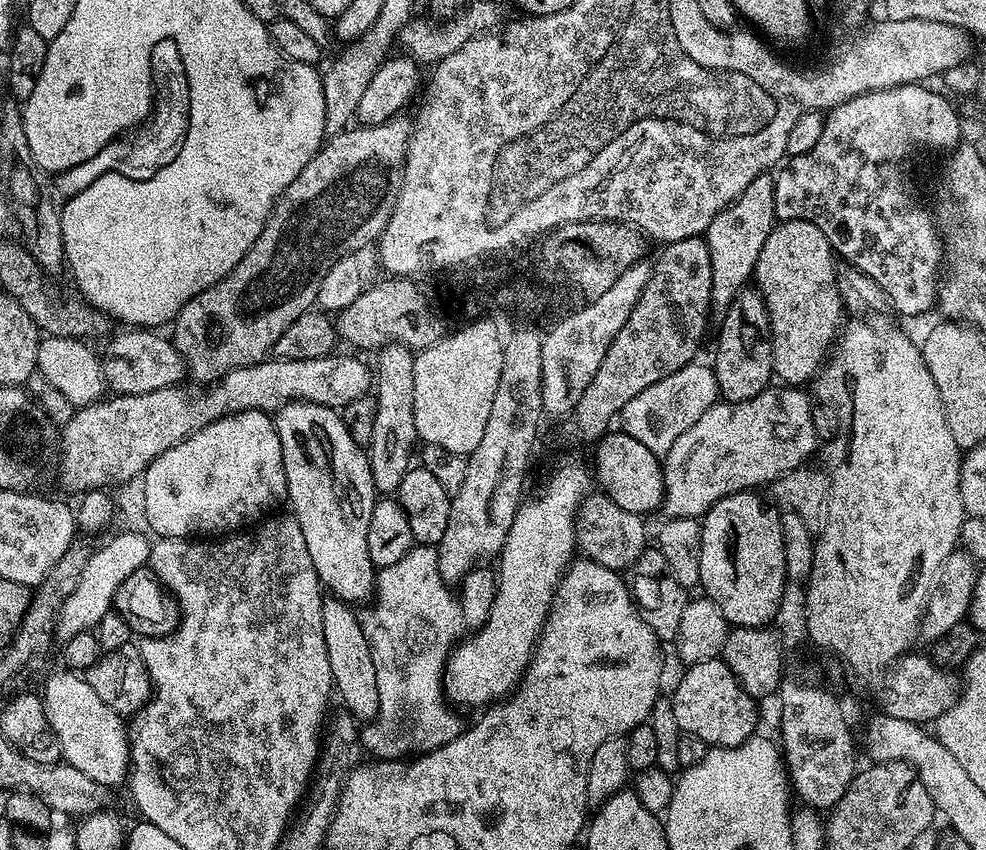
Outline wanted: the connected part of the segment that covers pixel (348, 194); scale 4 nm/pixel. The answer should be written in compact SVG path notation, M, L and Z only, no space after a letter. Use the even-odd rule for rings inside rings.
M401 114L395 116L394 119L388 119L382 124L352 126L341 132L339 136L331 137L324 147L320 149L320 152L314 154L314 158L310 162L306 162L306 170L302 170L302 174L298 174L298 178L294 178L294 182L290 182L290 186L286 186L286 190L278 198L278 202L266 222L262 234L258 234L254 246L250 246L250 250L242 258L242 262L238 262L238 266L234 266L234 270L230 270L230 274L226 274L226 278L222 278L214 286L202 290L202 294L198 294L193 300L186 302L186 306L182 306L182 310L176 315L174 327L171 329L173 332L170 332L170 339L176 345L176 349L180 351L187 375L189 377L193 376L196 379L193 381L197 385L207 386L213 384L214 381L221 380L230 370L238 370L251 364L259 364L261 360L271 353L272 348L278 342L278 338L282 338L282 334L286 329L303 312L309 311L315 305L318 286L322 282L322 278L326 278L326 270L330 270L330 266L334 266L334 262L338 262L338 258L349 255L353 250L356 250L359 244L368 244L371 240L373 243L374 232L372 236L372 232L368 228L374 227L376 220L384 222L392 215L400 188L404 184L404 167L406 166L406 154L408 153L408 140L412 137L413 126L413 121L409 117L407 120L406 117L407 115Z

